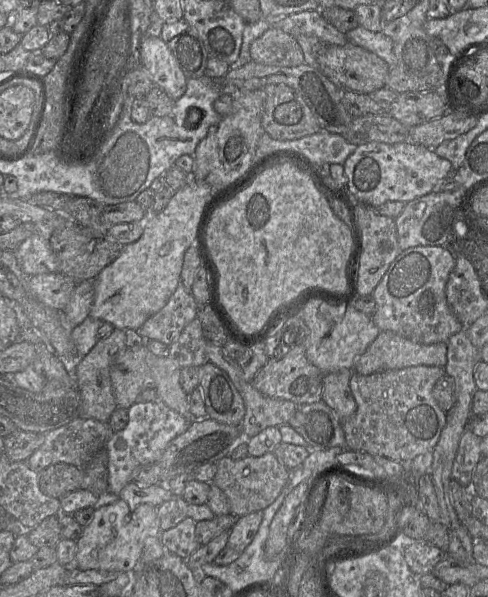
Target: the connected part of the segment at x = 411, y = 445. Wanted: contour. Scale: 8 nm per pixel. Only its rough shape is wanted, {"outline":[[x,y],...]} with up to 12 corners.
{"outline":[[444,367],[354,372],[346,447],[401,463],[447,421]]}

